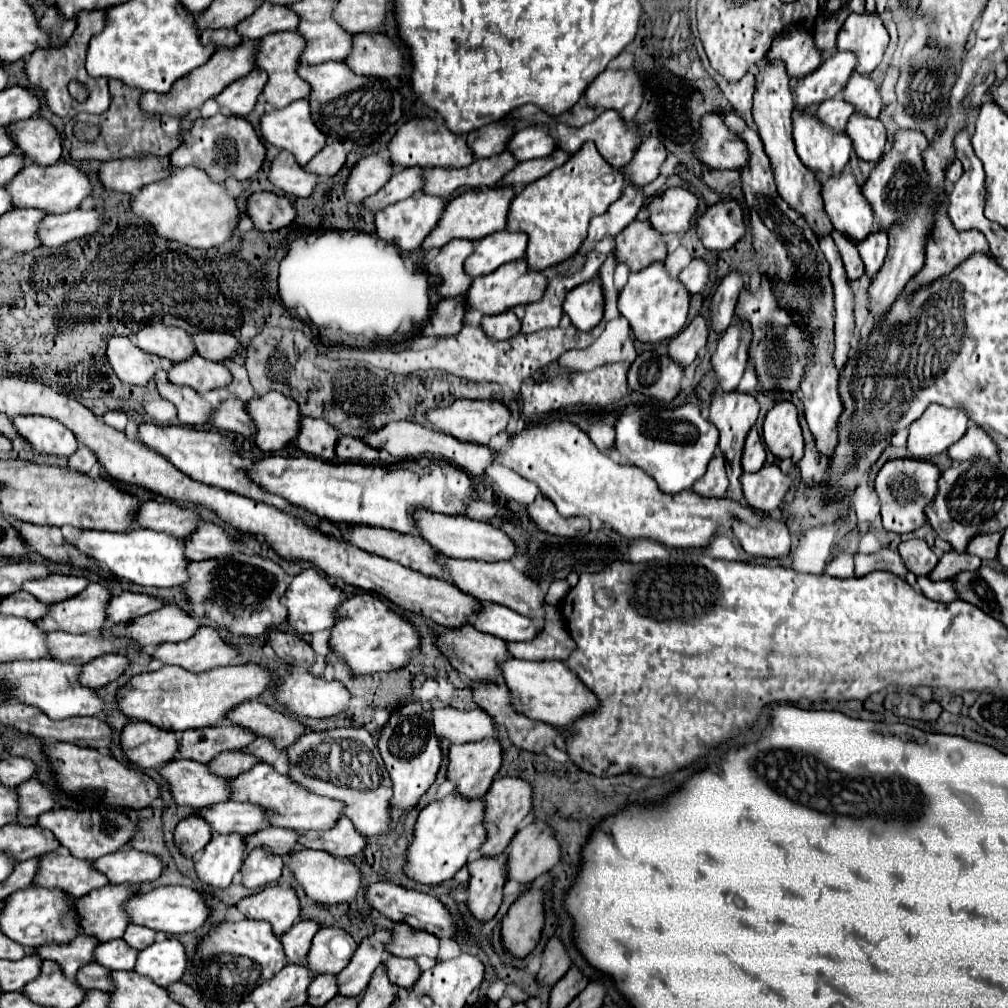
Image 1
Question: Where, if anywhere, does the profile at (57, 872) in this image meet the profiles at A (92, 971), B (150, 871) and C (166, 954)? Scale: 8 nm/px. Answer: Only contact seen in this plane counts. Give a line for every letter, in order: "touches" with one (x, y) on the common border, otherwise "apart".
A: apart
B: touches (101, 872)
C: apart

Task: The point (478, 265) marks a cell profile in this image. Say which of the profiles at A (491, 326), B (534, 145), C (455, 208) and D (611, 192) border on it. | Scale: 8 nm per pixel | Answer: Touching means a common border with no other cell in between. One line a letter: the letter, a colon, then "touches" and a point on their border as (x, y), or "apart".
A: apart
B: apart
C: touches (489, 234)
D: touches (524, 232)

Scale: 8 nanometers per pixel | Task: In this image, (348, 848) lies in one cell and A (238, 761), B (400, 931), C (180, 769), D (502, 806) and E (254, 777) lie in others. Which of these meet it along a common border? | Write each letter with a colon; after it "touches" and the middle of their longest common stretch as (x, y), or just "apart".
A: apart
B: apart
C: apart
D: apart
E: touches (322, 829)

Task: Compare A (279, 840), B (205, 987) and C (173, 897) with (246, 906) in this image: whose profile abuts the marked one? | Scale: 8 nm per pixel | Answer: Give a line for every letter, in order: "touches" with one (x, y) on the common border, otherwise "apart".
A: apart
B: touches (264, 920)
C: apart

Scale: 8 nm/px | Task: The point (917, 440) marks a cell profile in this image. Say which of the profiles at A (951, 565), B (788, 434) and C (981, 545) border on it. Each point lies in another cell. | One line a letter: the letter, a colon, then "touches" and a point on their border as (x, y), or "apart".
A: apart
B: apart
C: apart

